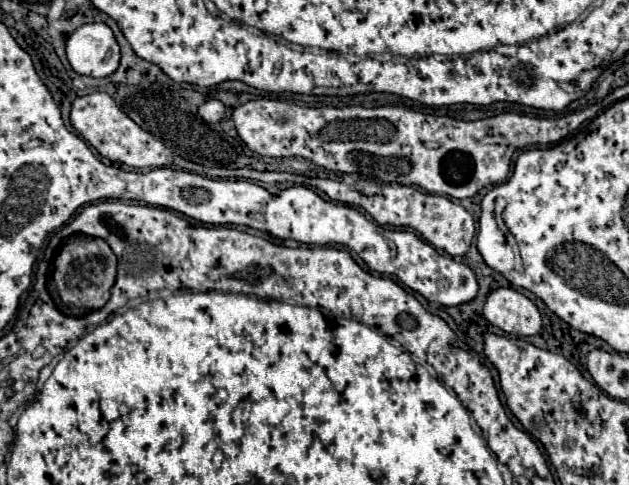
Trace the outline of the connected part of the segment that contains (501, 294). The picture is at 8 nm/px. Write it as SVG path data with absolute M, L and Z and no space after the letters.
M513 288L493 290L485 300L483 316L489 324L515 336L531 336L541 330L541 314L537 306Z

